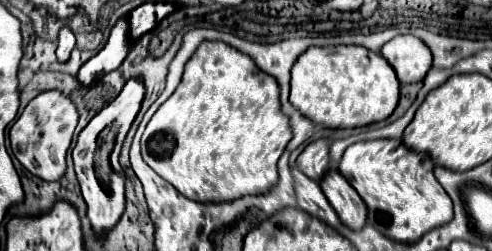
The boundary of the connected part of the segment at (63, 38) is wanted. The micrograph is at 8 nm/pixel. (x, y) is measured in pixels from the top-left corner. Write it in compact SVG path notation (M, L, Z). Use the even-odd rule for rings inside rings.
M63 27L63 29L59 31L59 43L57 43L57 57L59 57L59 63L63 63L63 61L69 59L73 47L75 47L75 35L71 33L69 27Z

